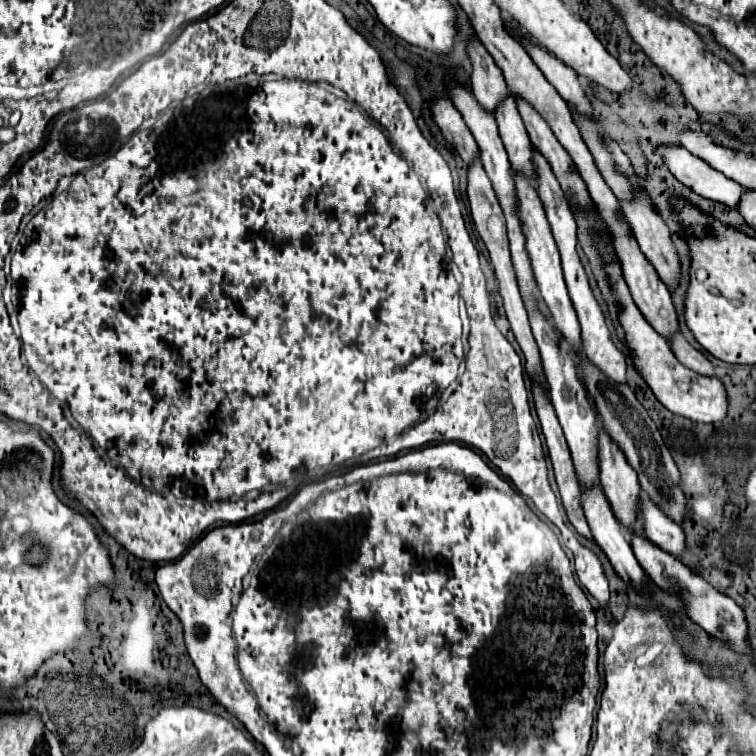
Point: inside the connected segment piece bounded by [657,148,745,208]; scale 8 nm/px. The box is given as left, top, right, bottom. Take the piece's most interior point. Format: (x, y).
(688, 169)

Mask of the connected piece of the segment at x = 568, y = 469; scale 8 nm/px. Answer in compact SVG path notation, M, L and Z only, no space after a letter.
M533 386L533 396L535 396L535 408L537 408L537 416L541 420L541 428L543 428L543 434L545 434L545 440L547 440L547 448L549 448L549 458L551 458L551 464L553 464L553 472L555 472L555 480L557 480L557 486L559 486L559 494L561 494L561 502L563 502L563 508L567 512L567 518L569 522L573 524L573 528L587 540L593 540L591 536L591 530L589 530L589 524L587 524L587 518L583 514L583 506L581 506L581 492L579 492L579 482L577 482L577 474L575 474L575 468L573 468L573 462L571 462L571 454L569 454L569 448L567 448L567 442L565 442L565 436L563 436L563 430L561 430L561 424L557 422L557 416L555 416L555 410L553 406L545 406L545 402L541 402L541 394L537 394L537 386Z

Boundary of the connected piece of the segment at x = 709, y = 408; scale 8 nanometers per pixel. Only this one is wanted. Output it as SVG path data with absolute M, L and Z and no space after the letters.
M609 264L607 266L607 272L613 280L613 290L615 294L621 298L623 302L623 310L621 310L621 326L625 328L627 332L627 340L629 340L629 346L631 346L631 352L633 352L633 360L637 364L637 368L641 370L643 374L643 380L649 384L649 388L653 390L655 398L667 408L671 410L673 414L679 414L679 416L685 416L693 422L719 422L727 416L727 408L729 408L729 396L727 396L727 390L725 390L725 384L719 380L719 378L705 378L689 368L685 368L677 358L675 354L669 350L669 344L657 336L653 332L653 328L649 326L649 322L643 318L643 314L639 312L639 308L631 302L633 298L629 296L629 288L621 276L621 270L619 270L619 264Z

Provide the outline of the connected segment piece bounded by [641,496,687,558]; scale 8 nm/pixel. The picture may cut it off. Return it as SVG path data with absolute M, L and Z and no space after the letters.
M645 496L641 502L641 522L645 526L645 536L661 550L675 558L681 558L685 554L687 540L683 528L667 518L661 510L657 510L657 506L653 506L653 502L649 502Z

